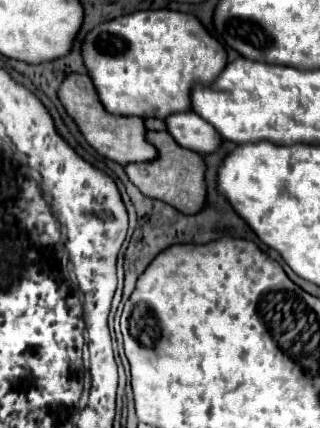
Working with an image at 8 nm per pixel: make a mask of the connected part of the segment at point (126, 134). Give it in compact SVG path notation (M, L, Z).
M72 73L60 87L60 101L64 103L66 111L74 117L74 121L78 123L82 135L86 137L86 141L104 157L120 163L120 165L130 165L130 163L148 163L154 161L156 149L152 147L152 143L146 141L146 125L142 117L118 117L112 115L104 109L104 105L98 99L98 91L92 83L92 79L88 75L78 75Z

